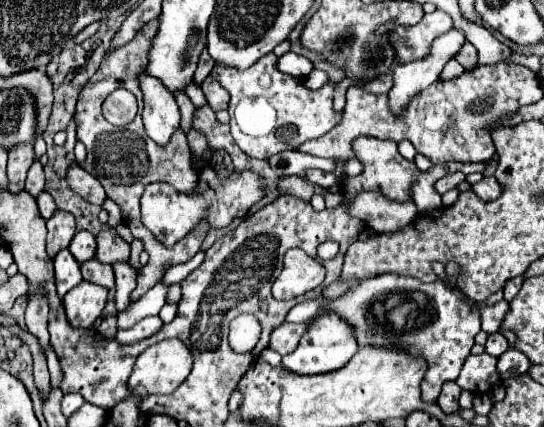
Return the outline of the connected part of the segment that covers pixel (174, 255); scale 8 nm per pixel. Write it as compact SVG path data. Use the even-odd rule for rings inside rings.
M151 20L149 24L145 24L131 42L127 42L125 46L113 50L109 56L103 58L99 70L93 74L93 78L83 86L81 94L79 94L79 100L77 100L77 112L75 112L75 124L77 124L77 138L85 144L87 148L87 158L85 162L79 162L79 166L83 170L87 170L89 174L93 174L95 178L99 178L101 186L105 188L105 194L109 200L113 200L119 208L121 208L121 216L123 216L123 222L129 226L133 238L141 240L143 242L143 248L145 252L149 254L149 264L143 266L137 274L137 288L133 290L131 294L131 300L139 300L153 284L157 284L161 280L161 274L171 266L171 264L177 264L177 262L189 262L197 252L199 252L199 246L203 242L203 238L207 236L207 222L203 220L185 240L181 240L179 244L167 248L163 246L143 224L141 224L141 214L139 214L139 198L145 190L145 186L149 182L155 182L155 180L163 180L171 186L175 186L179 192L191 192L195 190L195 184L197 184L197 172L191 168L191 150L187 146L187 138L185 134L181 132L181 128L173 134L169 146L157 146L147 134L145 134L145 128L143 128L143 122L141 122L141 104L143 104L143 94L141 94L141 86L139 86L139 76L141 76L141 70L145 68L145 58L147 58L147 52L151 48L151 40L153 36L157 34L157 24L159 20ZM117 88L125 88L129 92L135 94L137 102L139 102L139 112L135 116L135 120L127 126L113 126L109 124L103 114L101 114L101 104L103 100L107 98L107 94L111 94L113 90Z

